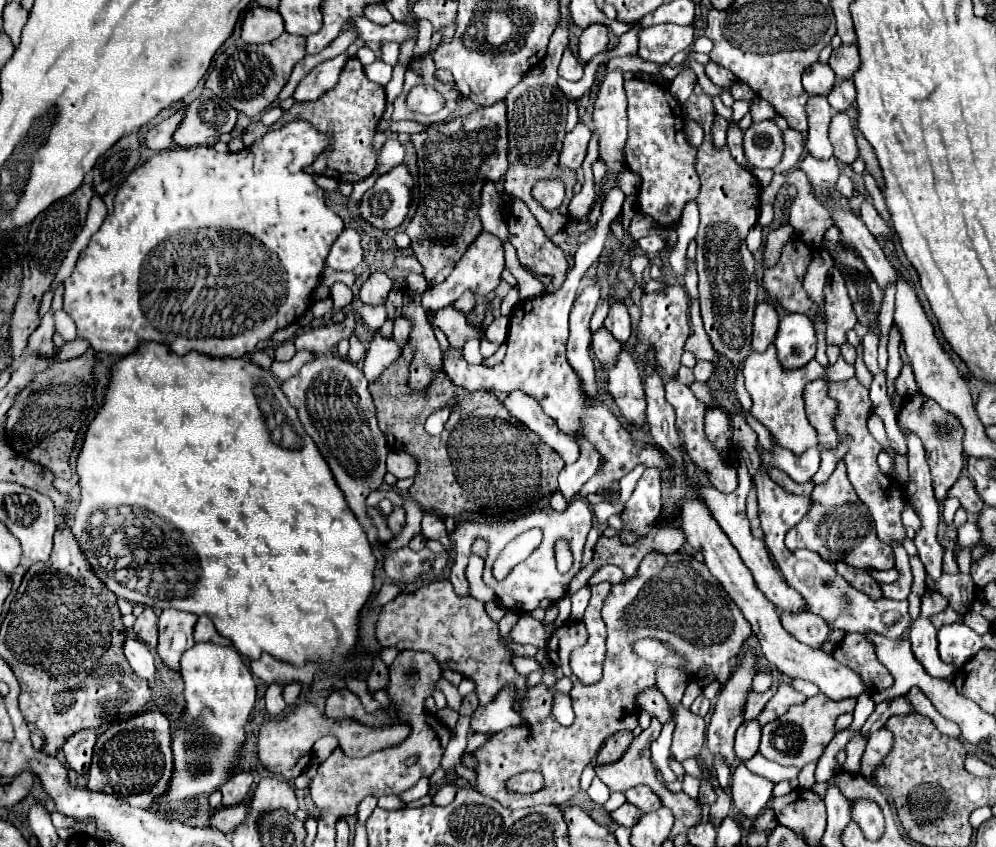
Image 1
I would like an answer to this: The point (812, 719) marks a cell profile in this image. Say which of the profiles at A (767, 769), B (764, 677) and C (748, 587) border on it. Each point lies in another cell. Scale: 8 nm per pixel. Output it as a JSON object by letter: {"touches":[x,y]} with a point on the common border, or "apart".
{"A":{"touches":[777,762]},"B":"apart","C":{"touches":[836,700]}}

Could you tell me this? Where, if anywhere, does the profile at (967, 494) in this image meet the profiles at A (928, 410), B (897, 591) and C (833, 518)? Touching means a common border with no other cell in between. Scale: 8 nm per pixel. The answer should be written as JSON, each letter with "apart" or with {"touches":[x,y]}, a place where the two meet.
{"A":{"touches":[951,485]},"B":"apart","C":"apart"}

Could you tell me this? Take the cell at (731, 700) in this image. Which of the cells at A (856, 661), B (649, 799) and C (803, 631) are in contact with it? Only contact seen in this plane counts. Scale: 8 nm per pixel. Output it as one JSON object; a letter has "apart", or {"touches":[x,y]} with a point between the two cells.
{"A":"apart","B":"apart","C":"apart"}

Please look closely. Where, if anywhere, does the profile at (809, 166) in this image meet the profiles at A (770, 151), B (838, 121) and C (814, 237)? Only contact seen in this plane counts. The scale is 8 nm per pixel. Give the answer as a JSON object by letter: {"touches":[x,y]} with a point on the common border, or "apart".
{"A":"apart","B":{"touches":[836,159]},"C":{"touches":[808,179]}}

